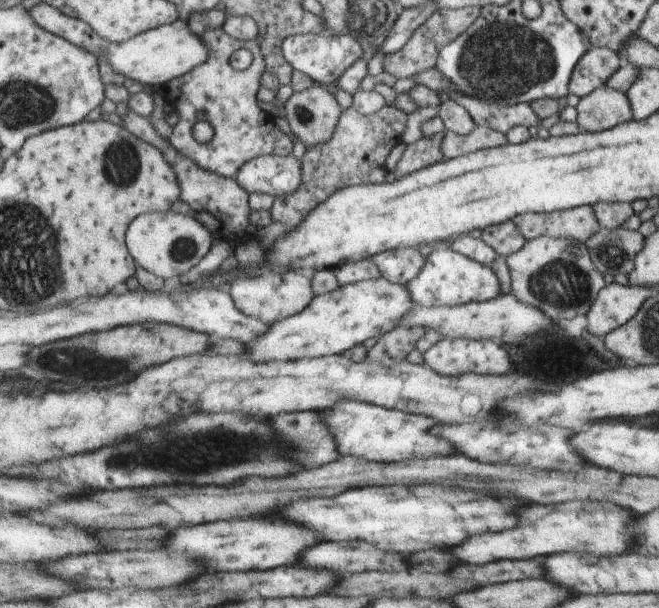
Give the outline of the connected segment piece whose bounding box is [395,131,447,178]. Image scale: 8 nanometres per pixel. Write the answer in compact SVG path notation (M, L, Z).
M443 131L433 137L423 136L420 140L410 143L395 168L398 177L400 178L404 174L412 174L412 172L416 172L424 166L430 166L434 162L444 160L441 151L441 140L446 132Z

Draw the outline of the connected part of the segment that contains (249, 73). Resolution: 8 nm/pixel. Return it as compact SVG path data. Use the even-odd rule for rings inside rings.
M224 28L208 29L200 38L209 48L209 60L194 67L192 72L162 85L166 93L167 113L177 110L181 113L180 122L174 127L174 133L170 137L171 144L187 157L193 158L200 168L232 178L237 175L244 164L260 154L262 156L264 154L282 154L282 157L290 154L292 140L288 138L290 144L284 142L284 146L282 146L282 136L286 136L286 134L276 128L275 118L272 118L272 114L262 116L264 110L258 106L258 100L256 100L256 92L260 88L260 78L264 74L264 58L260 54L258 38L238 40L227 33ZM240 48L250 50L253 56L252 63L244 70L236 70L229 63L230 56ZM268 116L272 118L272 124L268 124L268 120L266 120ZM196 119L206 119L214 128L214 138L210 142L201 143L194 138Z

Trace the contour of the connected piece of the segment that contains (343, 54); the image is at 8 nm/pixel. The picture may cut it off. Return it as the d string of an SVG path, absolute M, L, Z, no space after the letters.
M326 24L324 26L322 33L303 33L289 36L282 43L282 48L286 60L293 64L294 69L309 75L316 83L329 84L338 80L347 68L362 59L362 45L352 33L345 32L341 35L334 35L328 33L329 28L326 28Z

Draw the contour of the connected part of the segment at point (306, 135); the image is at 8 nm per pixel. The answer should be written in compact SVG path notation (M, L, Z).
M310 86L295 92L285 104L285 117L291 132L308 147L329 142L336 132L340 106L332 94L322 86Z

